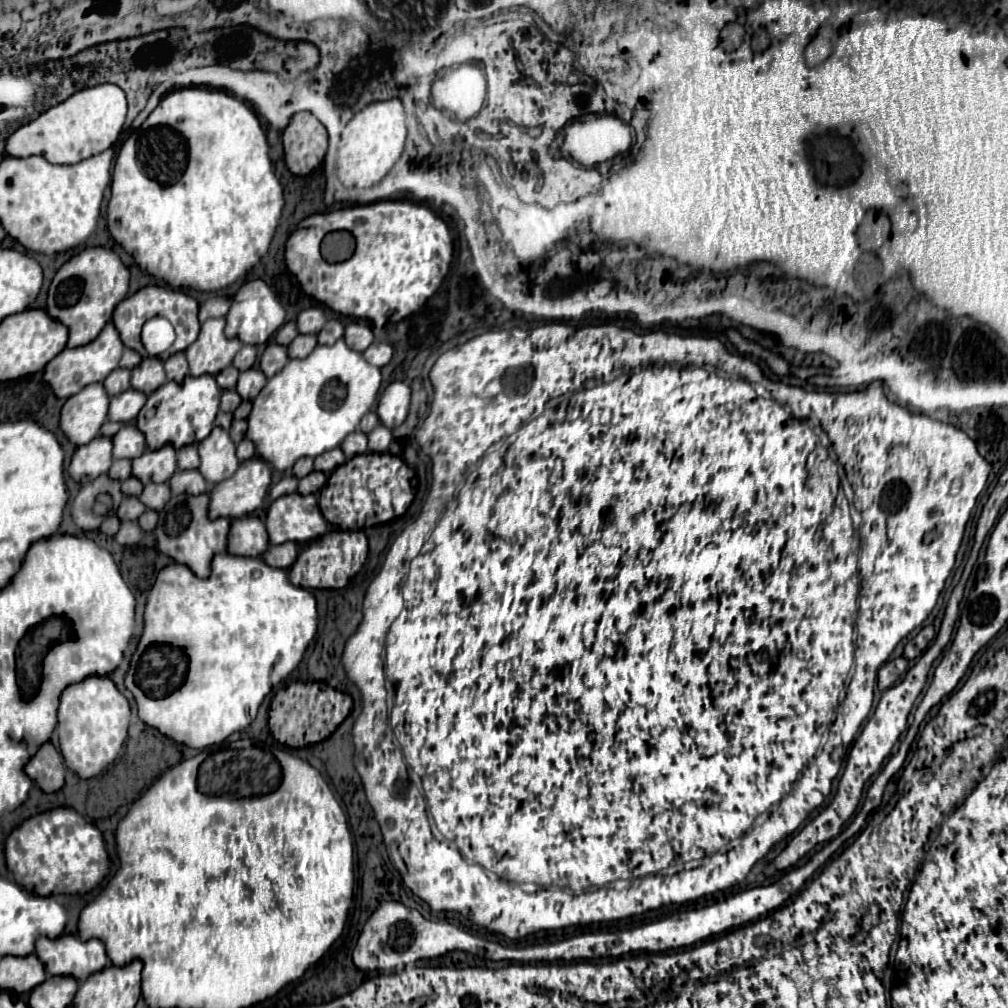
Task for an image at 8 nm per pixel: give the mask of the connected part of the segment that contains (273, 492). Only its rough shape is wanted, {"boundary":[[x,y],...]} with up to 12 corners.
{"boundary":[[285,476],[269,490],[269,496],[281,498],[297,492],[299,480]]}

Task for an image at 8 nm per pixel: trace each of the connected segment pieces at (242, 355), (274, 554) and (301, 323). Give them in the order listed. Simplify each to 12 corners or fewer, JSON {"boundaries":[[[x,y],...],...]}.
{"boundaries":[[[243,346],[233,360],[239,372],[253,368],[255,346]],[[297,544],[269,546],[263,560],[269,566],[291,568]],[[307,308],[297,316],[299,334],[319,334],[325,314]]]}

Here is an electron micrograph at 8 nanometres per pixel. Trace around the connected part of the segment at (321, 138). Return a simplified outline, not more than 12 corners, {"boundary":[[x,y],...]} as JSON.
{"boundary":[[297,112],[283,132],[287,168],[305,176],[323,162],[327,130]]}

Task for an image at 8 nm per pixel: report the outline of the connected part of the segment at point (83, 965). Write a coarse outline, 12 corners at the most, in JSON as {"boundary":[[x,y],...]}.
{"boundary":[[39,938],[49,976],[79,984],[107,964],[101,940]]}

